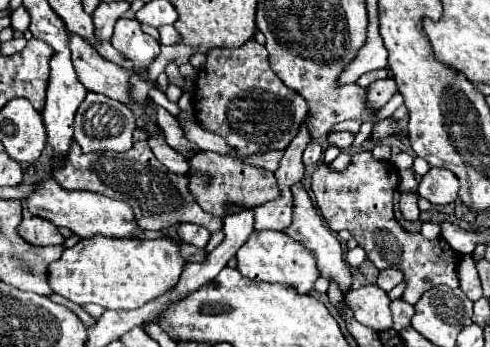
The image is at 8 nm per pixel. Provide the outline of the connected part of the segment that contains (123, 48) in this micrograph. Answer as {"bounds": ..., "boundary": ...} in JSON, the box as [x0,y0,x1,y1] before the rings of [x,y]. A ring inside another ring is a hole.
{"bounds":[111,18,159,68],"boundary":[[[119,18],[111,38],[113,46],[133,60],[135,66],[147,68],[159,54],[159,42],[141,30],[141,24],[131,18]]]}

